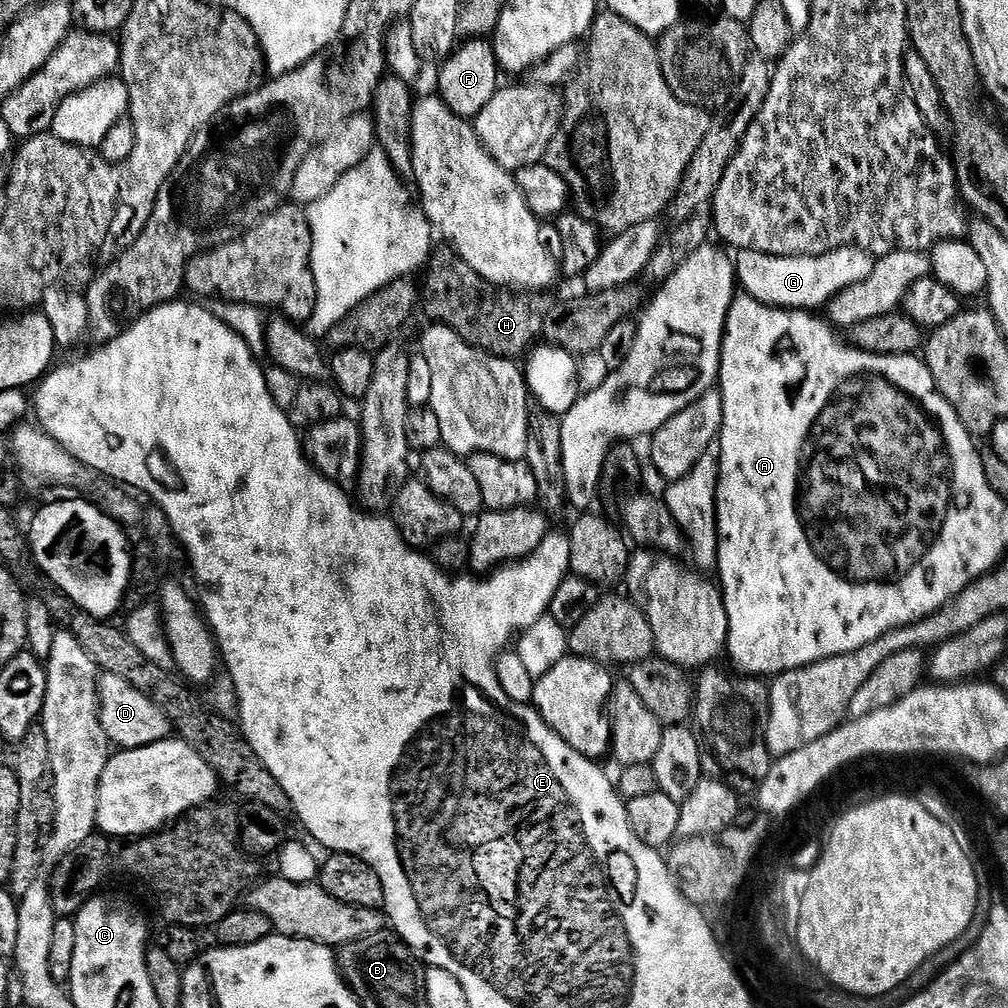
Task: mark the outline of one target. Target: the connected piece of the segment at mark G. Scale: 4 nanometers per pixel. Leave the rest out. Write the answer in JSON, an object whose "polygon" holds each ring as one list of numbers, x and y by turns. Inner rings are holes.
{"polygon":[[839,248,825,256,771,256,740,252,734,260,738,284,747,295,774,308,820,310,842,290,870,278,876,260,861,248]]}

